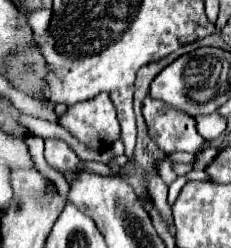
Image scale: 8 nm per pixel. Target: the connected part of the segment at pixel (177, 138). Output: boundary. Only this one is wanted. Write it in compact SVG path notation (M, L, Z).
M146 96L142 102L142 114L150 136L164 152L198 152L206 142L196 132L192 116L164 104L162 100Z

